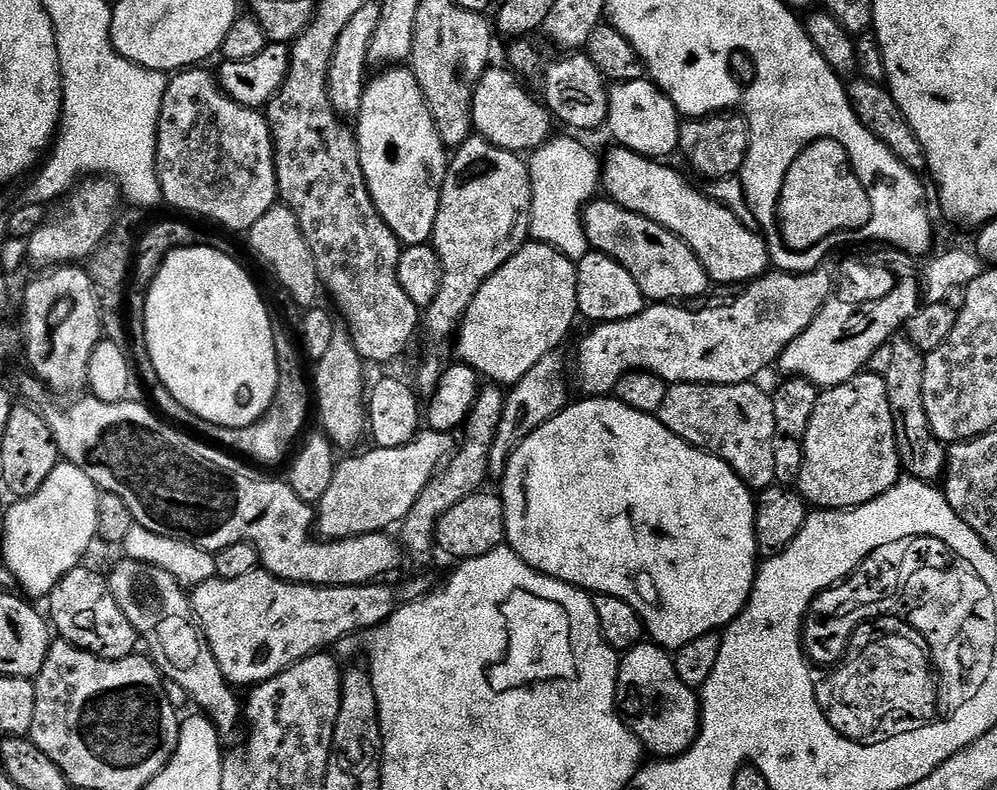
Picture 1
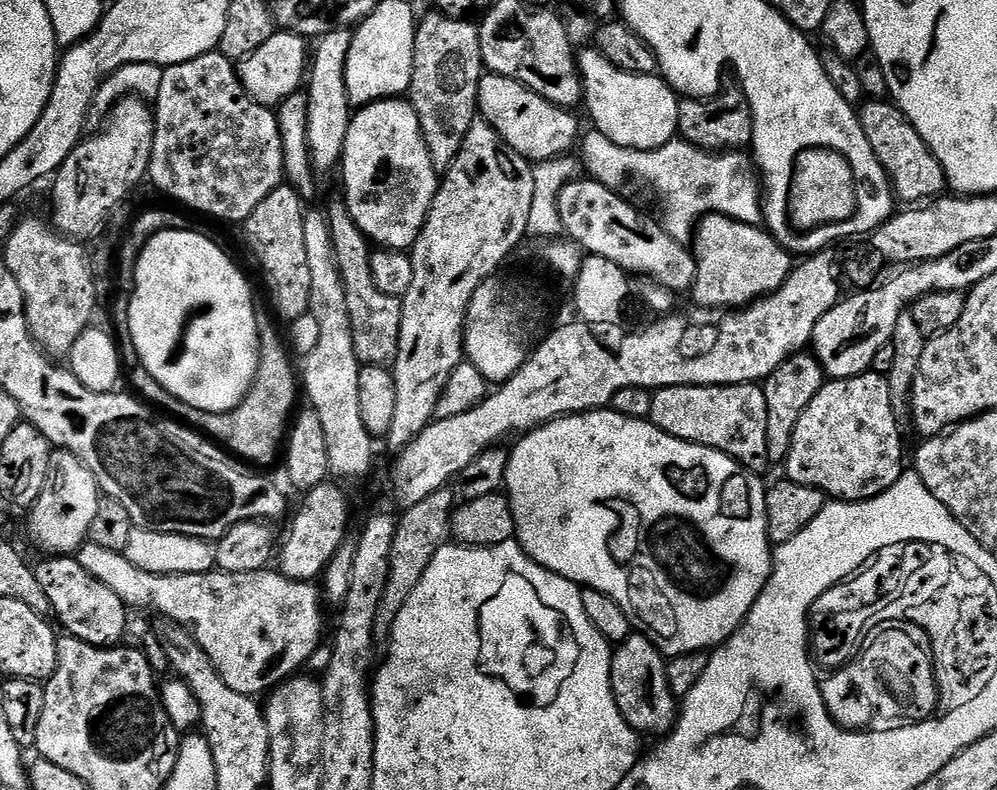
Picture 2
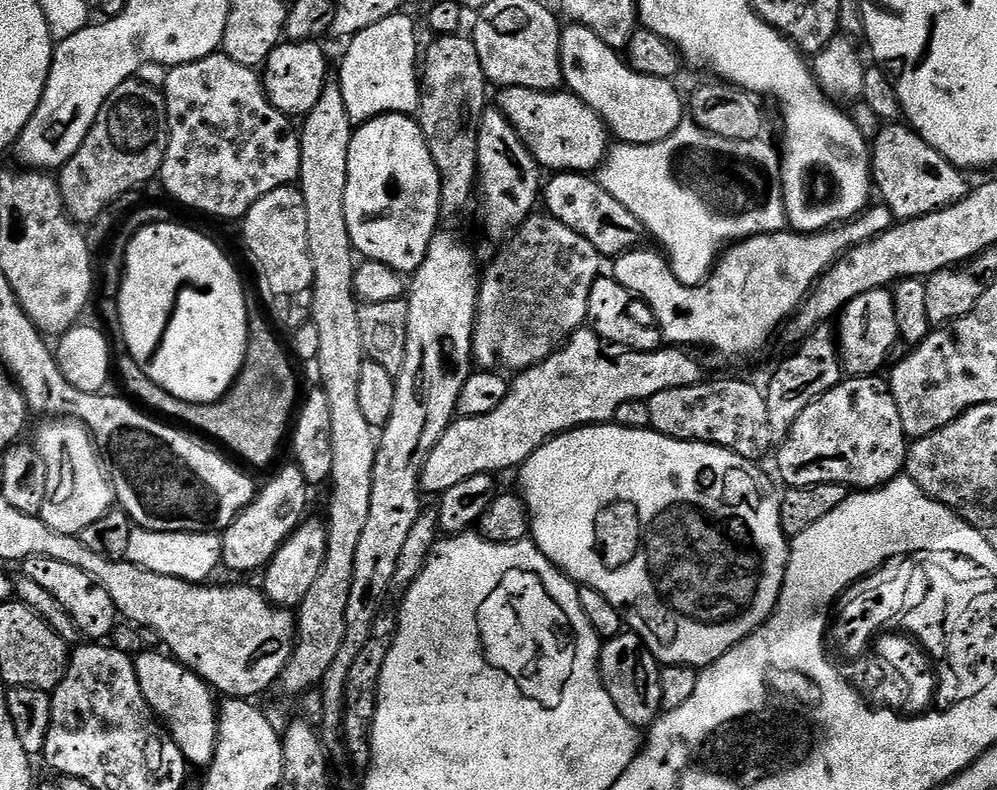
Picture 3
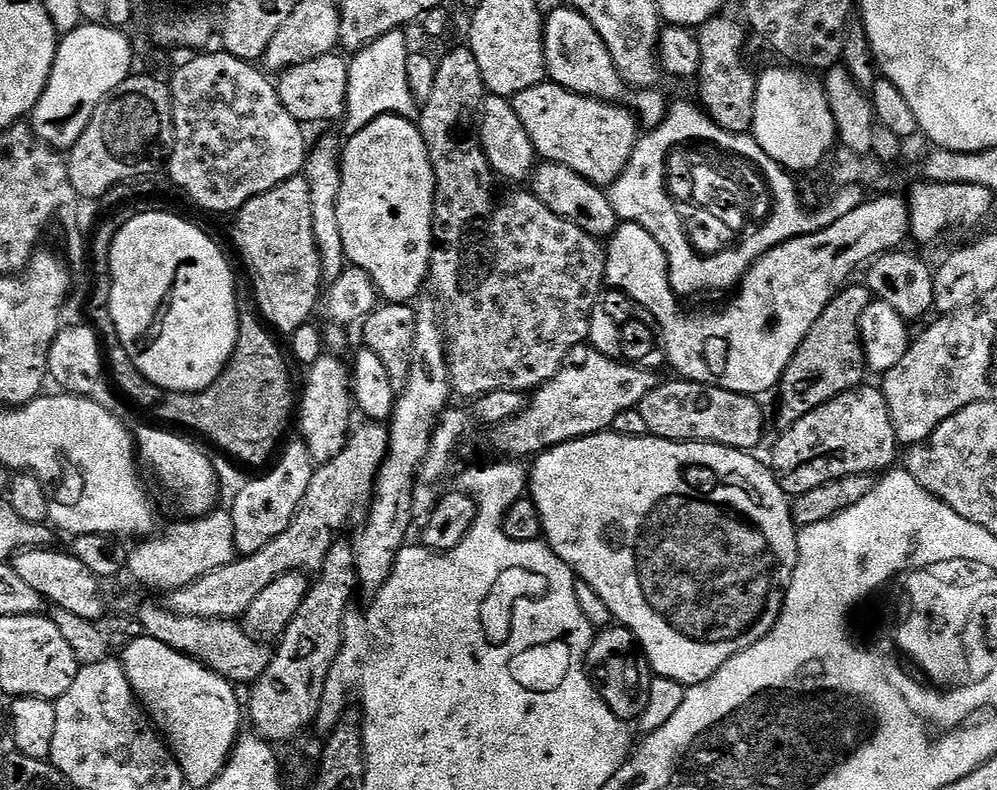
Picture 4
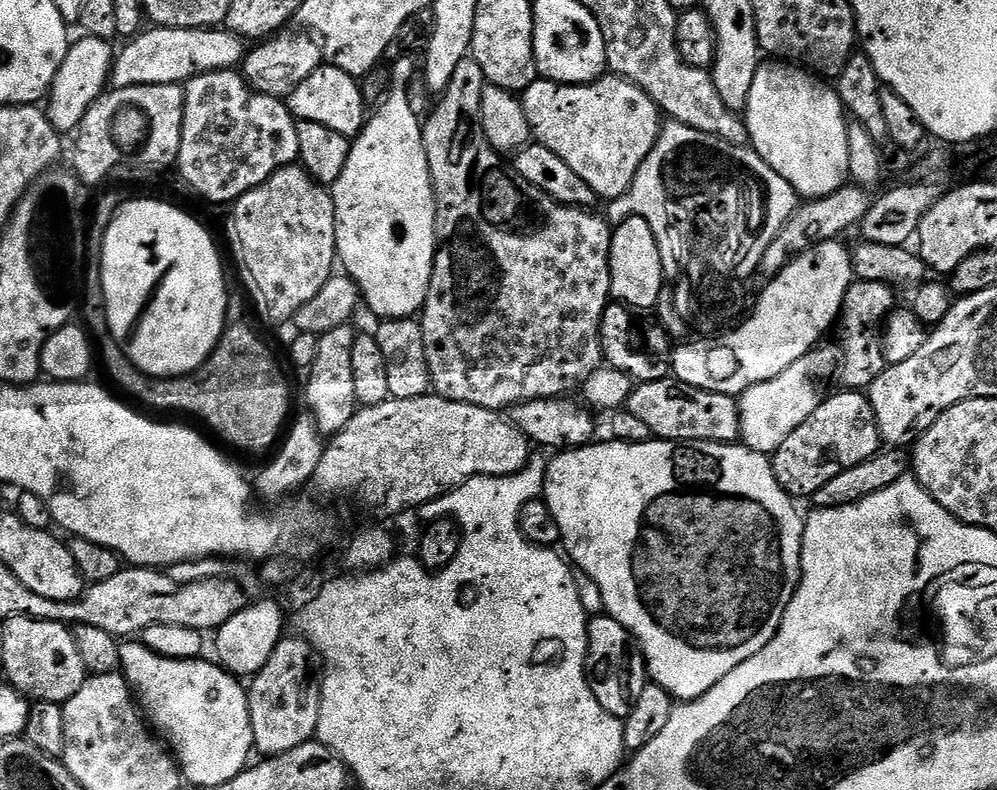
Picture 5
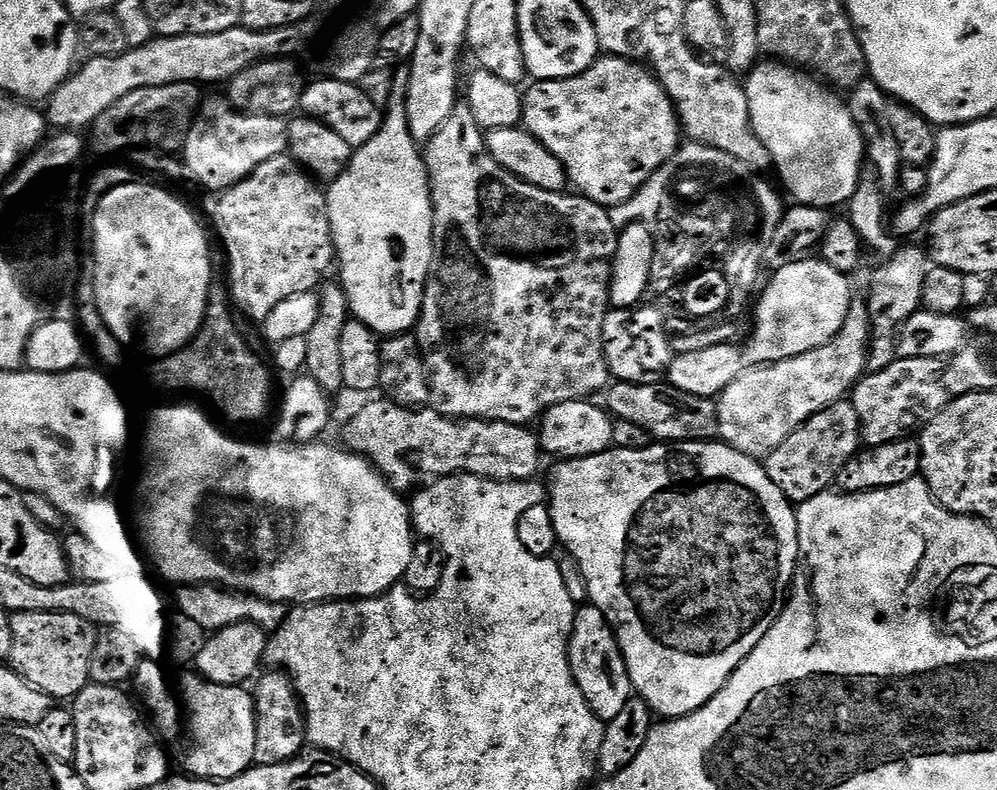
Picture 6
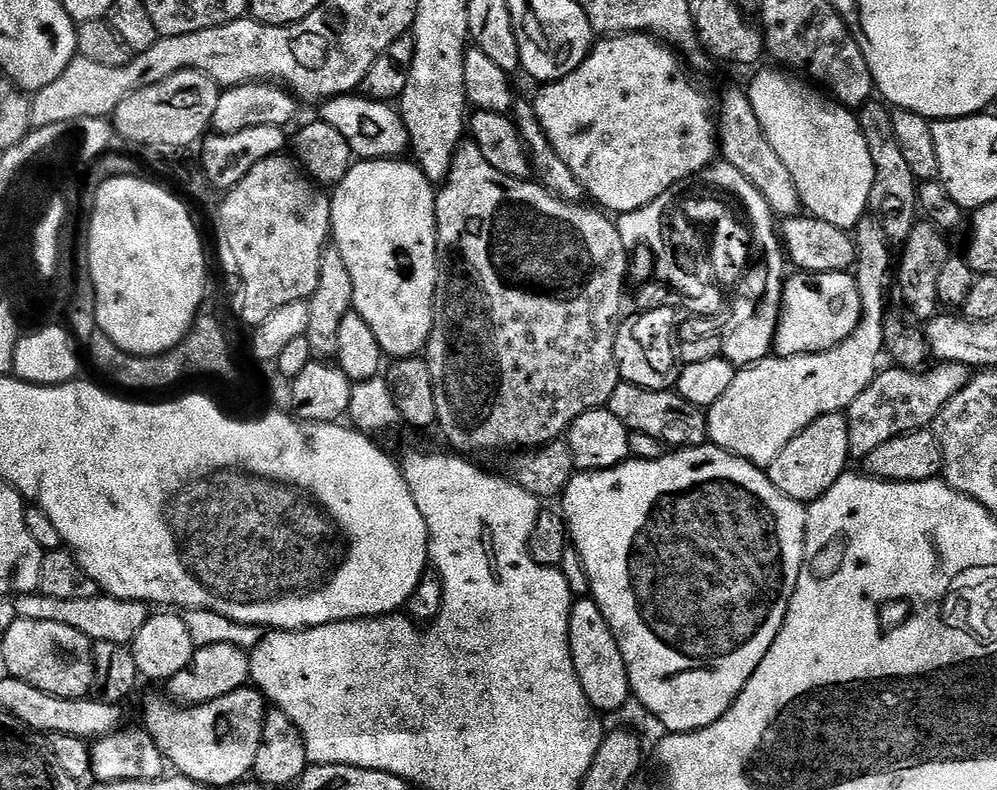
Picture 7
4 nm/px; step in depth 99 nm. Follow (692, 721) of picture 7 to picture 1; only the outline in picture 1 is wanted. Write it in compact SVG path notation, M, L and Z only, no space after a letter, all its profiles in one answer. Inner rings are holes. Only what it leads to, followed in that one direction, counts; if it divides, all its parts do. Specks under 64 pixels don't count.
M611 395L580 398L580 401L569 403L556 416L551 416L530 438L526 438L514 450L510 462L502 477L504 485L498 488L498 495L504 502L506 518L507 547L512 548L522 562L544 576L583 588L589 594L622 598L640 616L647 635L665 650L675 650L702 638L707 632L719 633L727 629L733 620L740 617L740 611L752 597L752 587L758 571L758 549L756 546L756 501L753 489L734 474L726 462L709 452L690 446L678 438L653 413L639 412L626 406L621 400Z

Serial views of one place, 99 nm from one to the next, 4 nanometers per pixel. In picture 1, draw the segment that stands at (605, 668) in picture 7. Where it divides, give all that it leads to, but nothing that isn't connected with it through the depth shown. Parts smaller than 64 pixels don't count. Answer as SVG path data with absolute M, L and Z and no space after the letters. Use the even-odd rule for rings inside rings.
M641 642L623 653L616 679L616 707L620 719L656 758L682 755L700 732L697 693L678 678L675 659L655 642Z

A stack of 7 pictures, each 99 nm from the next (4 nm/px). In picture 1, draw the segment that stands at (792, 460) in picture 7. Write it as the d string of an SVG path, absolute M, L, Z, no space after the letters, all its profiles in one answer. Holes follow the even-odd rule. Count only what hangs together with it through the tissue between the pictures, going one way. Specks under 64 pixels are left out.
M863 371L833 388L820 392L806 430L802 474L798 491L816 510L847 510L874 502L902 479L898 442L894 434L894 414L890 414L890 398L886 398L886 382L882 376Z

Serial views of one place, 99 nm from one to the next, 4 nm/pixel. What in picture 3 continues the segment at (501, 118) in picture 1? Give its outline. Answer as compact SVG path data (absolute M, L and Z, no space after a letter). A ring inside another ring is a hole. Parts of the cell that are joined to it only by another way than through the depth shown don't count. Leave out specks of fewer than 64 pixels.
M526 86L500 88L498 107L514 126L518 138L532 152L541 169L592 174L599 169L610 147L608 125L586 102L567 90L539 92Z

